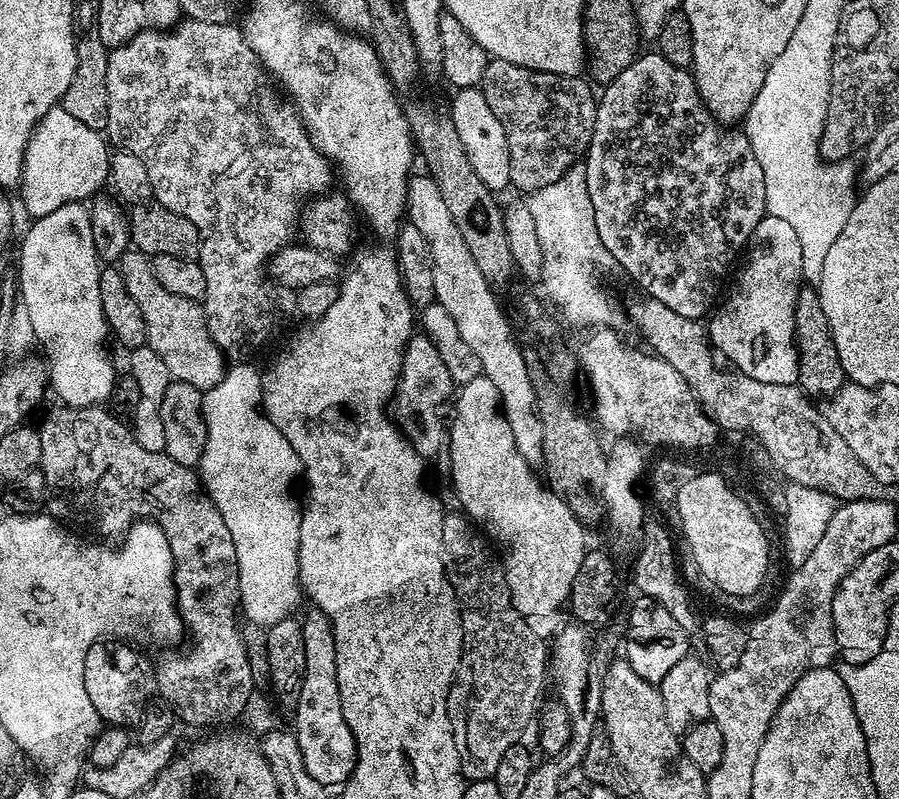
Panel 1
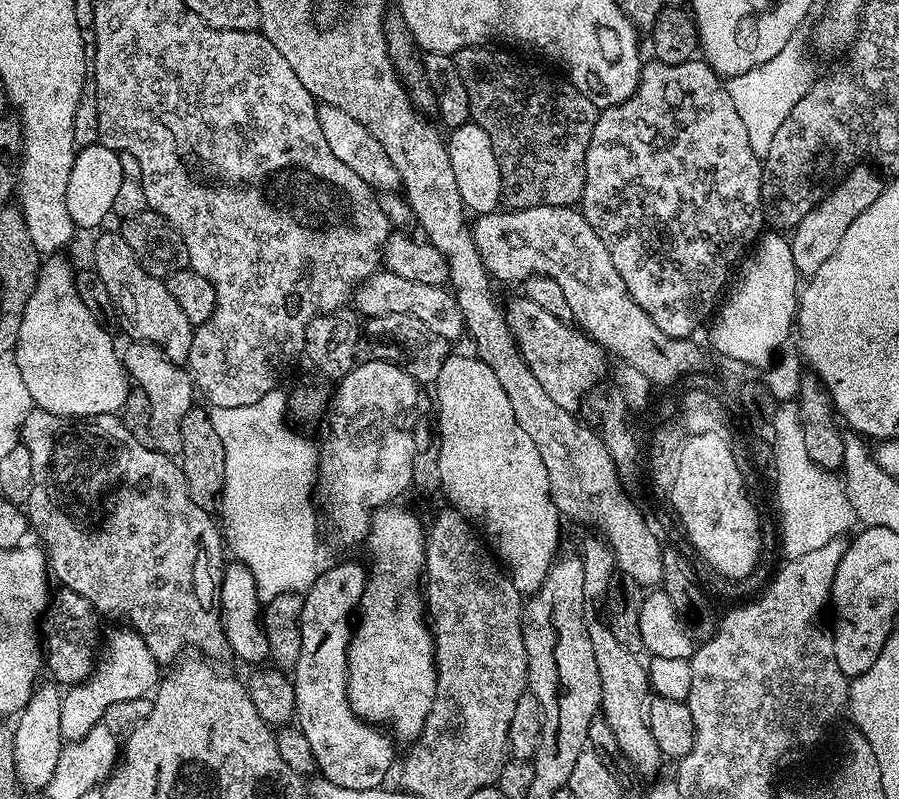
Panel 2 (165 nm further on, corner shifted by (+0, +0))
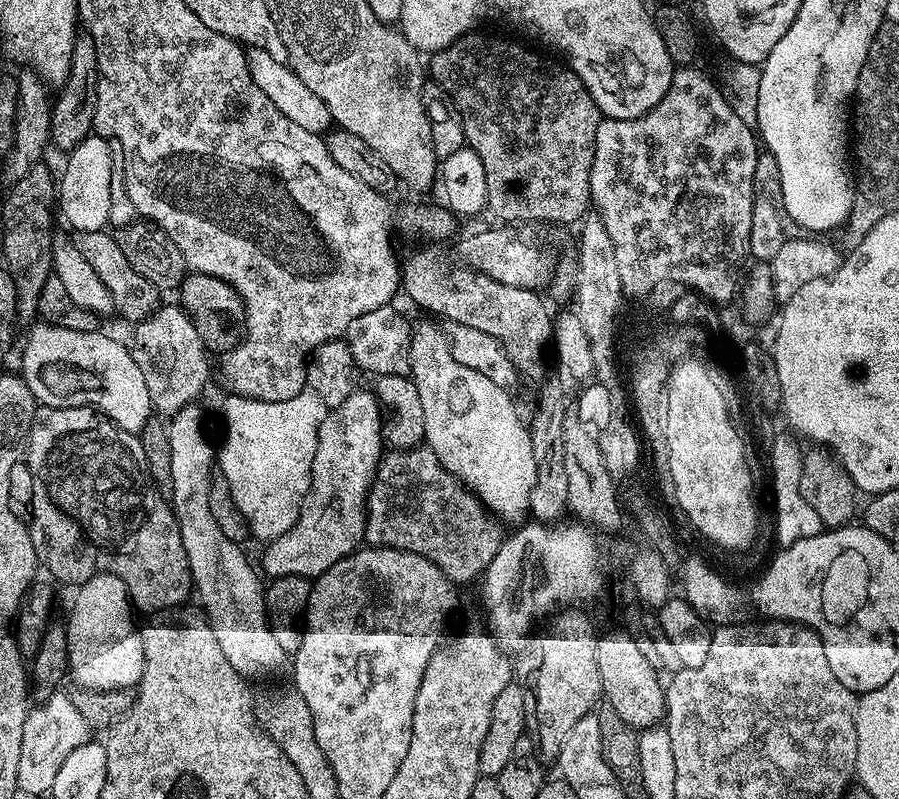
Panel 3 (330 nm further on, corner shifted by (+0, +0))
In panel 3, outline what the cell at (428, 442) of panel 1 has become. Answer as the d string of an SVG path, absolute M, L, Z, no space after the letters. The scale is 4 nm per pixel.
M354 391L346 402L325 411L324 420L318 426L318 446L314 450L308 493L304 495L294 526L276 540L267 541L262 567L265 577L315 578L330 570L334 562L356 551L364 540L368 490L386 448L383 430L380 401L371 391Z

